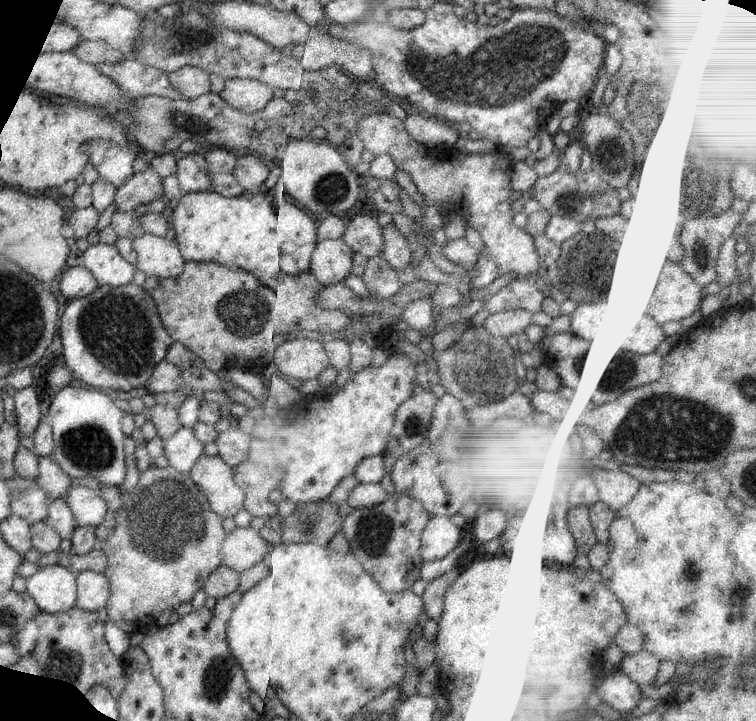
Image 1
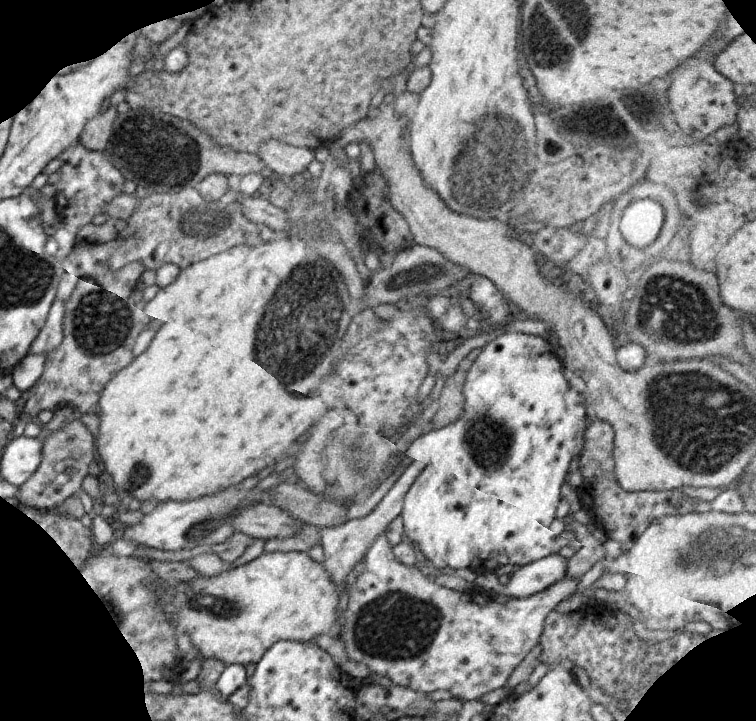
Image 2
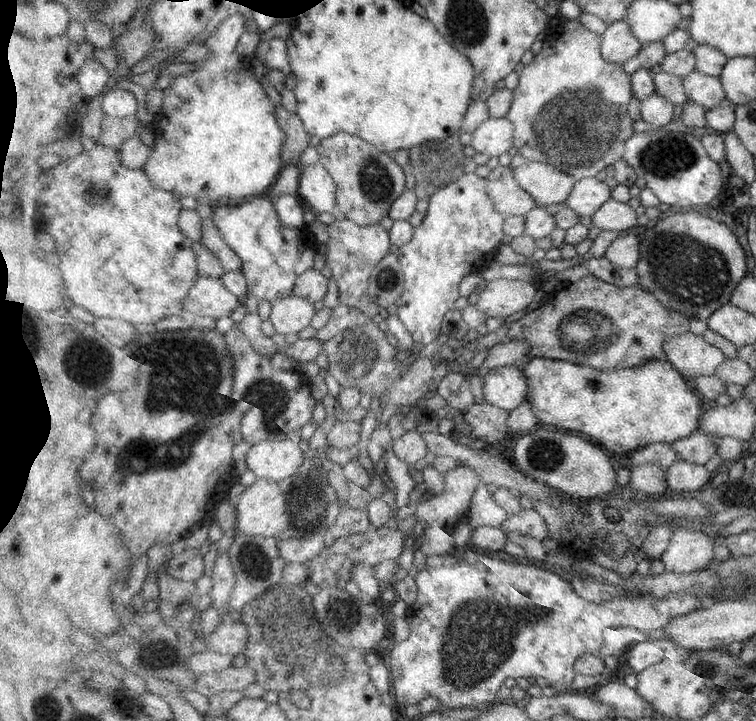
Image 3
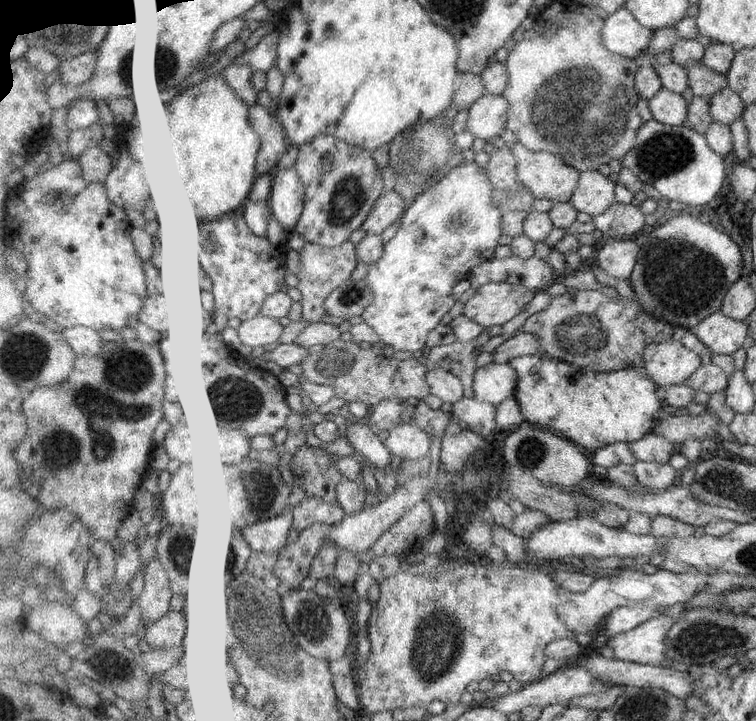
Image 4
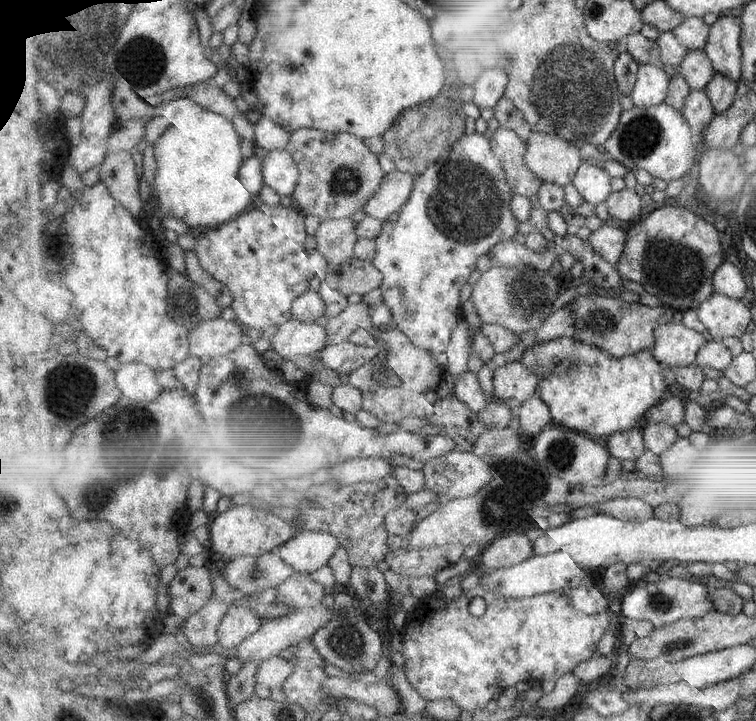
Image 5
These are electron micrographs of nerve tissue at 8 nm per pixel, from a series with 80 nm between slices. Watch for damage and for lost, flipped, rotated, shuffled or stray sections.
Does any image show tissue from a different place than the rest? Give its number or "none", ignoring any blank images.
2

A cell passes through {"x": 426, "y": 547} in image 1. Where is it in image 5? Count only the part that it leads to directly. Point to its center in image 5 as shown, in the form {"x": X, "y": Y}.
{"x": 280, "y": 170}

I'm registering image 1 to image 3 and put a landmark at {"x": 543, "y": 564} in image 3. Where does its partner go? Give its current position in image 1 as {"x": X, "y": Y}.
{"x": 385, "y": 95}

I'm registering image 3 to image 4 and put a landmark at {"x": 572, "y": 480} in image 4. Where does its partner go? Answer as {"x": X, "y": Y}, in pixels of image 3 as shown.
{"x": 597, "y": 485}

